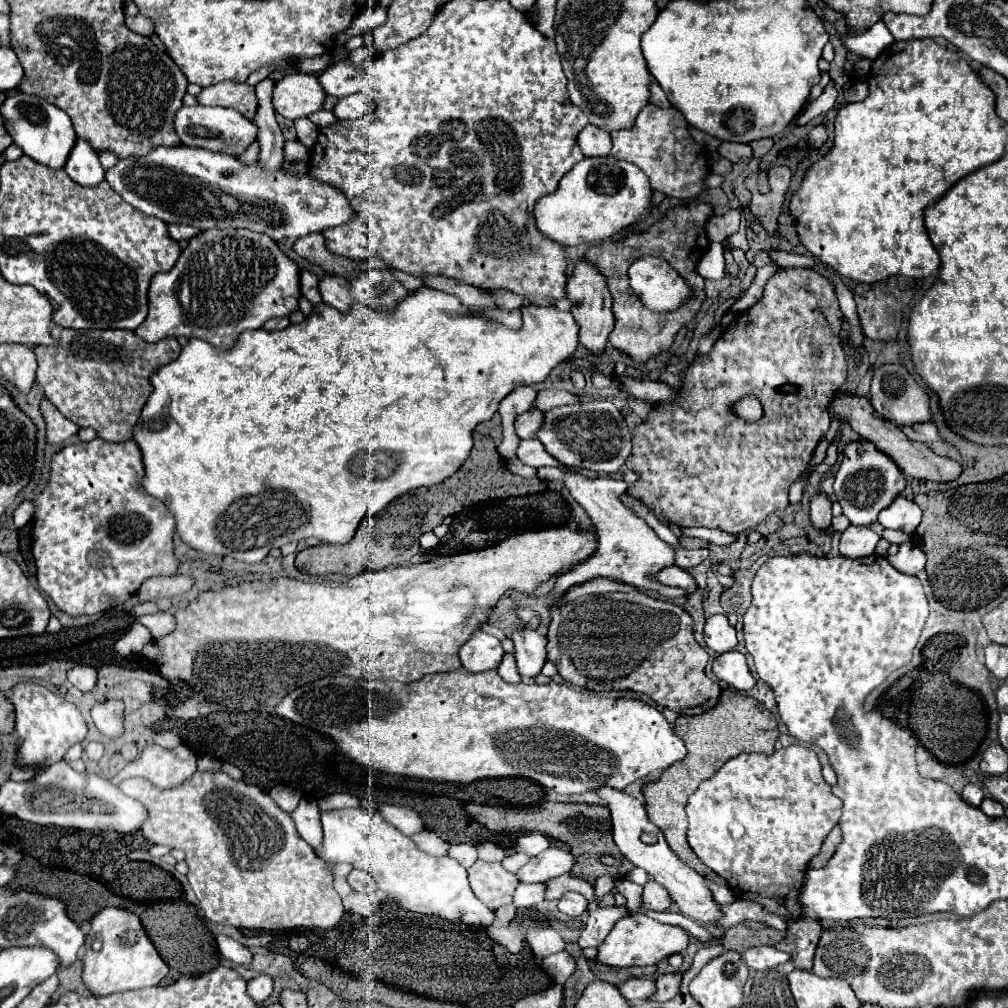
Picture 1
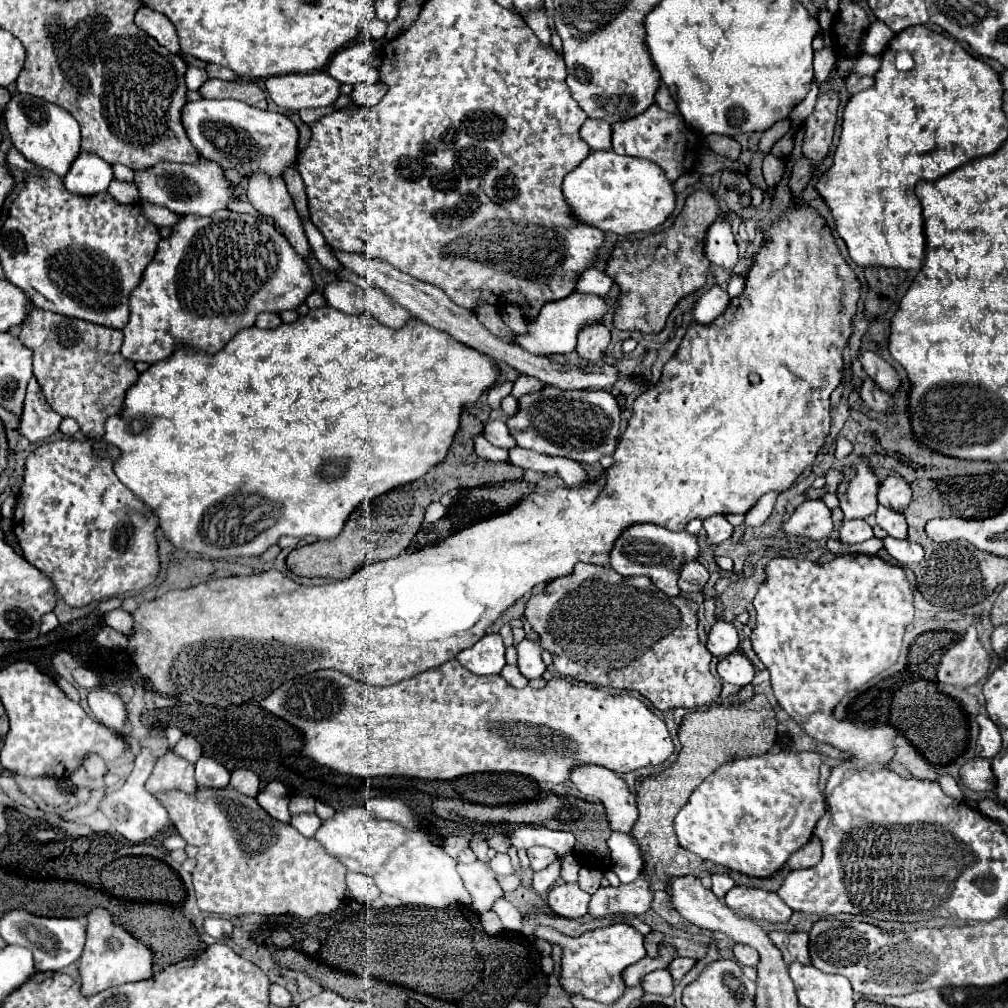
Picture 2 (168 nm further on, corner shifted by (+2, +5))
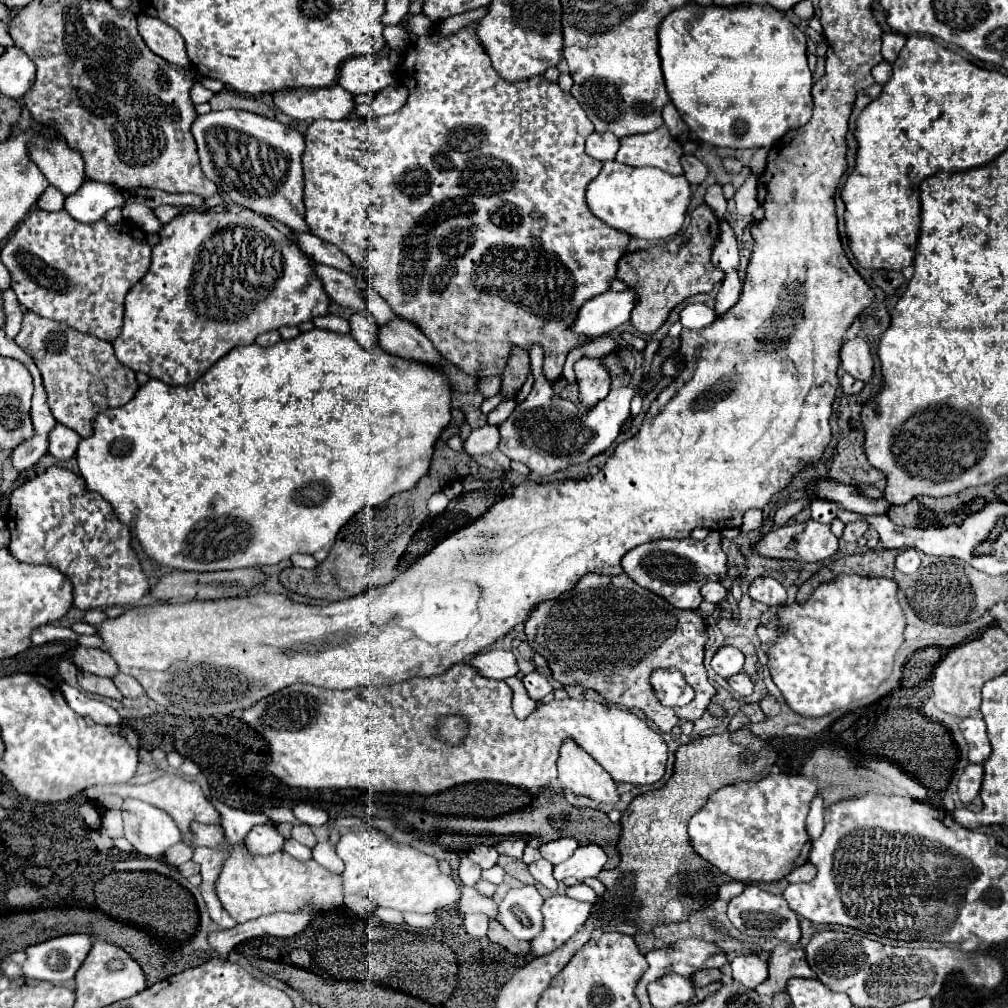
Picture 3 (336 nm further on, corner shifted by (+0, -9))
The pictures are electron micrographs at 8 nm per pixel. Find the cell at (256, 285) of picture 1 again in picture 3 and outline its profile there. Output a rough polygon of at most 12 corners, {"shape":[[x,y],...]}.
{"shape":[[264,216],[164,224],[112,342],[196,382],[262,332],[328,312]]}

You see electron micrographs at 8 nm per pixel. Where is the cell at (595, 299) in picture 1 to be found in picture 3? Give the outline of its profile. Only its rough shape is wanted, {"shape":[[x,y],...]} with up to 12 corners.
{"shape":[[580,358],[574,372],[580,402],[596,406],[612,380],[598,358]]}

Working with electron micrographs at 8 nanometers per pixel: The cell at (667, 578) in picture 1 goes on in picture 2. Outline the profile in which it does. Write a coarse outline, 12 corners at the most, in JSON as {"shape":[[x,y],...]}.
{"shape":[[700,562],[682,566],[682,592],[700,592],[710,572]]}

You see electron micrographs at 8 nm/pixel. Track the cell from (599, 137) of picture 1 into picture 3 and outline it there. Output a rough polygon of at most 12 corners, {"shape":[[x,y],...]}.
{"shape":[[592,132],[586,154],[606,162],[618,152],[614,134]]}

